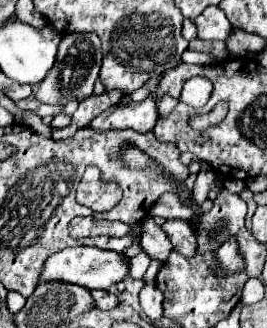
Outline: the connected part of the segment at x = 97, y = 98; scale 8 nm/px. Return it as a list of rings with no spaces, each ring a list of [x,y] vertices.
[[[113,89],[113,91],[103,91],[101,95],[91,95],[85,101],[79,103],[77,111],[71,117],[71,123],[65,129],[53,129],[55,139],[71,139],[81,127],[87,127],[101,111],[117,105],[123,99],[123,93]]]

